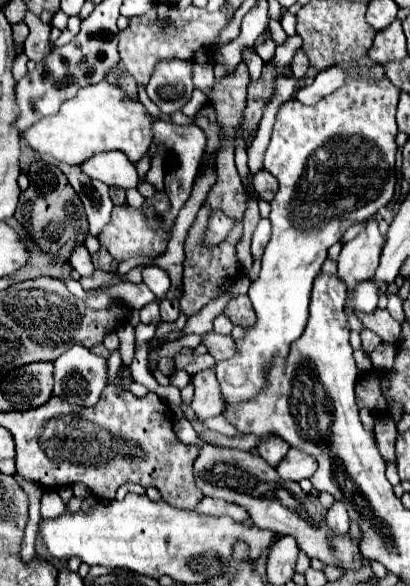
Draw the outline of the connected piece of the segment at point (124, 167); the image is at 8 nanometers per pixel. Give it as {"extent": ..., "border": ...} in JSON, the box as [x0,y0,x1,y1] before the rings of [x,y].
{"extent":[81,150,141,190],"border":[[[117,150],[103,152],[103,154],[89,158],[85,164],[81,164],[81,170],[87,176],[105,182],[107,186],[119,186],[125,190],[137,188],[137,184],[141,182],[135,166],[129,164],[127,156],[123,152],[117,152]]]}

